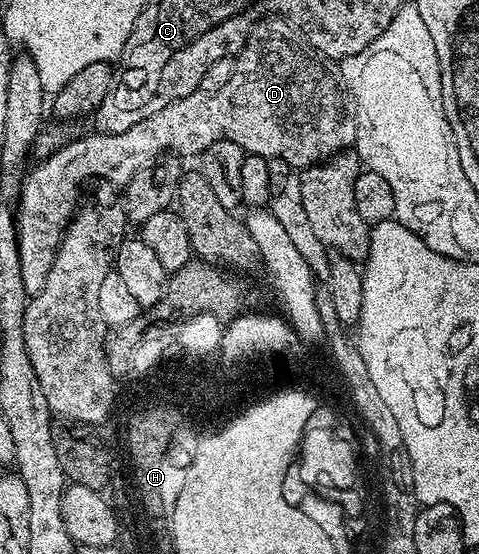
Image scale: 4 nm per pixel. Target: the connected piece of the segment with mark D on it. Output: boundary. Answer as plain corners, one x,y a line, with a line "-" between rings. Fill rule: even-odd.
267,17
259,19
250,28
246,46
238,52
234,72
224,89
195,93
172,101
160,109
160,113
152,113
152,117
120,133
93,134
82,135
71,143
63,142
58,150
34,165
38,167
31,166
26,172
22,190
16,199
16,222
20,273
24,273
27,296
32,297
44,289
44,281
48,281
48,269
52,269
58,246
70,226
70,220
79,210
78,194
89,179
103,175
110,183
125,185
132,181
138,170
149,167
167,153
179,157
198,157
204,149
208,149
208,145
221,139
240,145
247,155
262,155
269,160
283,159
291,169
305,169
323,159
331,159
340,151
353,148
358,142
358,117
354,114
350,93
342,81
339,68
319,57
314,47
307,43
305,35
293,23
281,17

